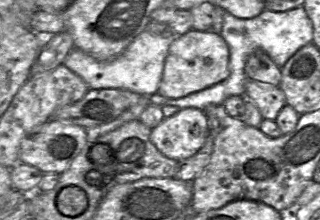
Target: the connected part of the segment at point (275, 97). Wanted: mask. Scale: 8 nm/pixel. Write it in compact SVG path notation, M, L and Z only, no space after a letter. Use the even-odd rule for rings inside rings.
M247 80L244 96L257 106L263 119L267 120L275 120L287 105L279 86L264 85L252 80Z

